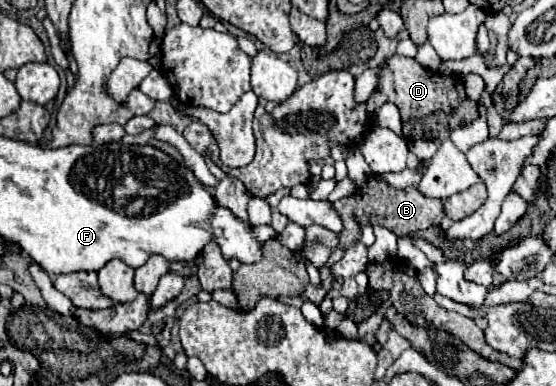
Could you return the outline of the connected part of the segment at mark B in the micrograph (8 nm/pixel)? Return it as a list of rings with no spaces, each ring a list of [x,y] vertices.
[[[375,176],[369,178],[369,182],[365,186],[357,188],[355,194],[337,200],[335,208],[343,218],[344,229],[339,234],[337,250],[329,258],[331,264],[339,262],[345,256],[345,250],[360,240],[361,224],[379,224],[379,226],[389,228],[391,232],[395,232],[399,236],[407,236],[407,234],[413,234],[417,230],[427,230],[429,226],[439,226],[441,220],[445,218],[441,200],[427,198],[413,186],[405,188],[405,190],[395,190],[387,182],[377,180]]]

